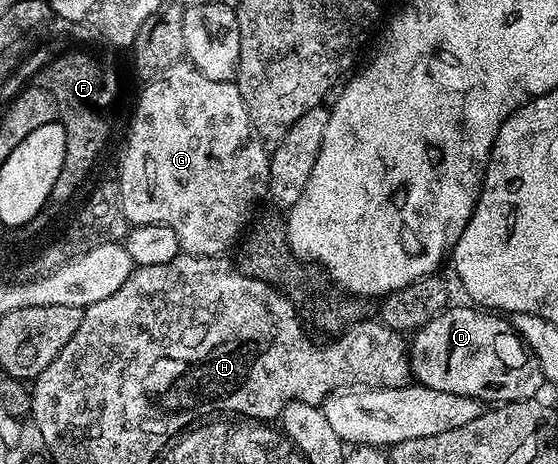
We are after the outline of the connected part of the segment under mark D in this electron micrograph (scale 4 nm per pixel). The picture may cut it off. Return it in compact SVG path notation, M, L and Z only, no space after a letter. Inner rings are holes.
M475 305L466 306L448 306L410 336L411 374L418 386L441 393L468 395L480 401L492 399L490 402L495 405L536 398L540 394L539 362L523 346L515 328L502 314ZM486 371L499 375L499 383L482 383Z

